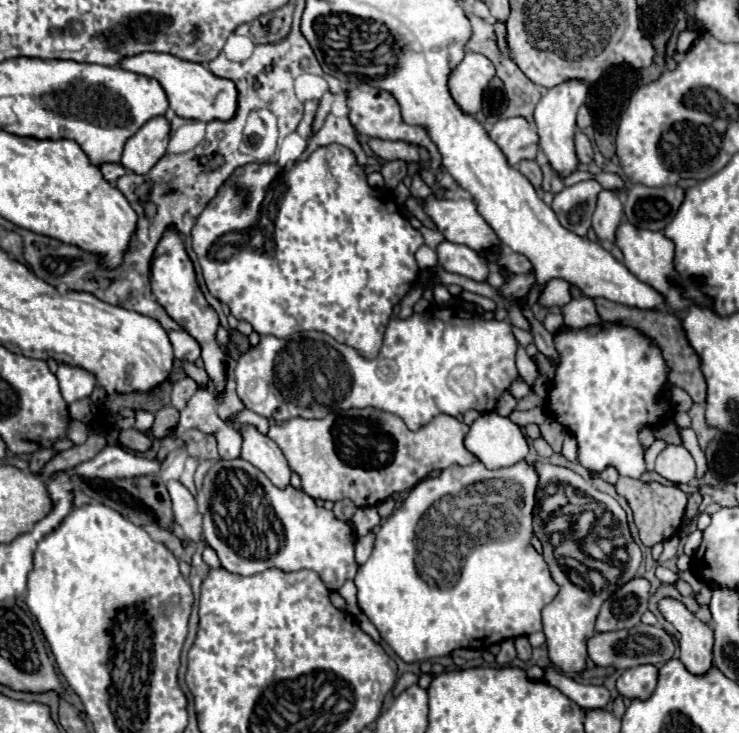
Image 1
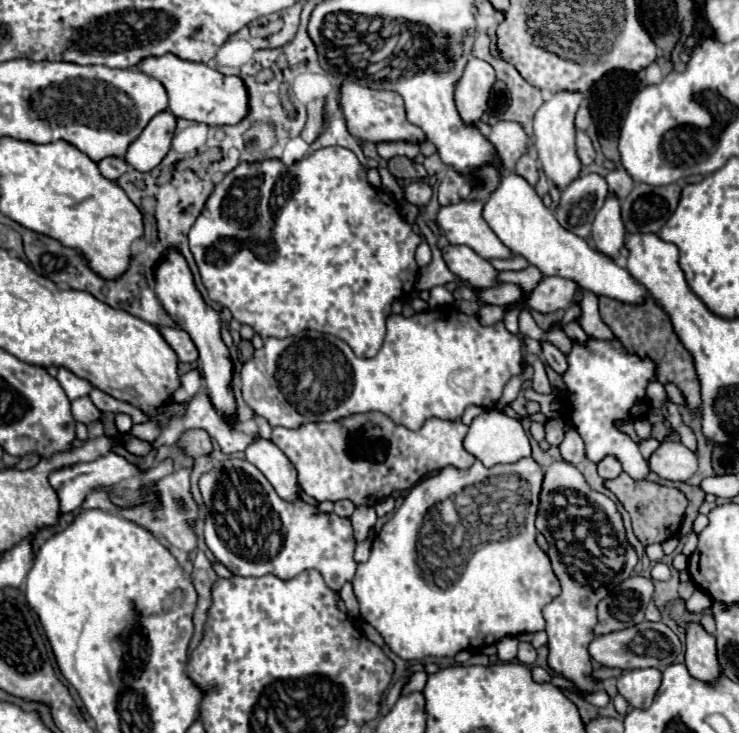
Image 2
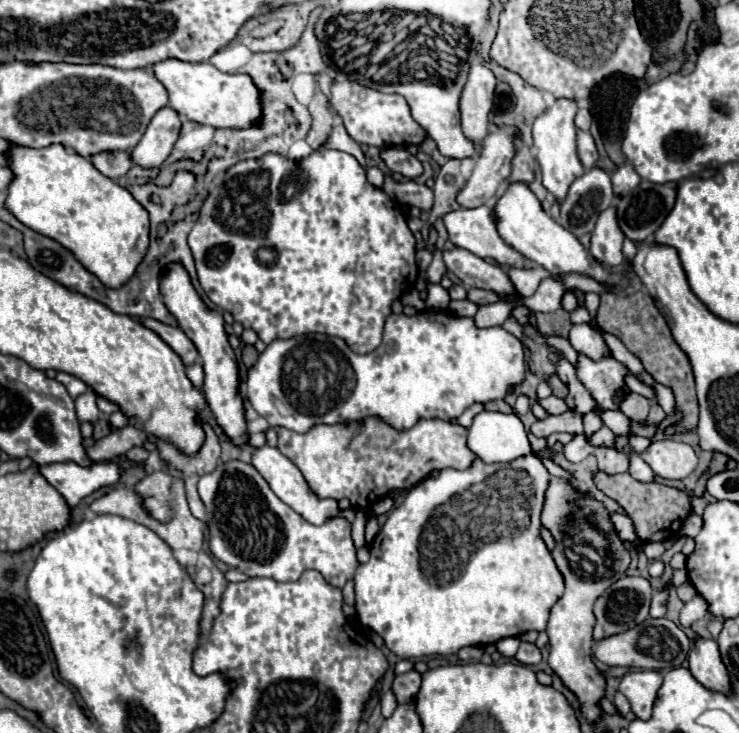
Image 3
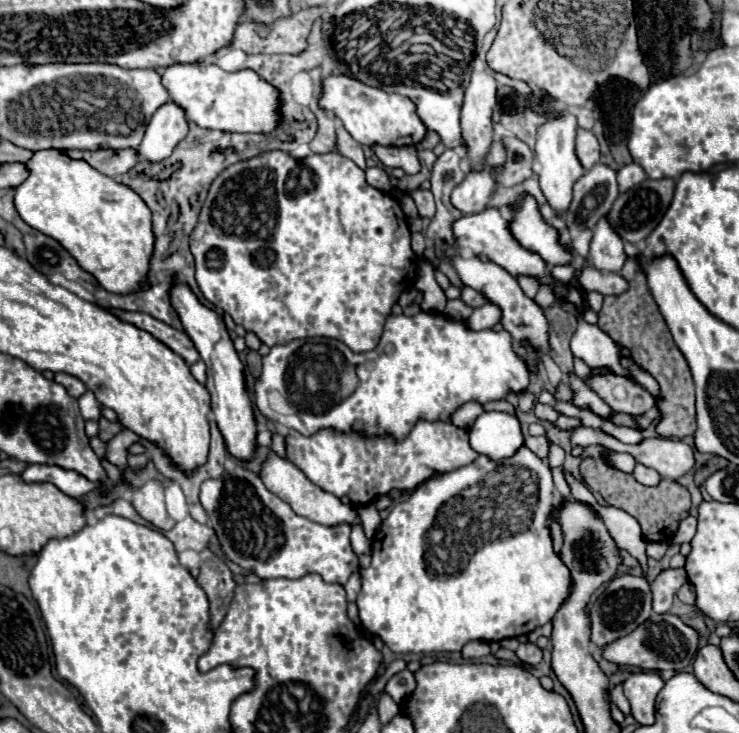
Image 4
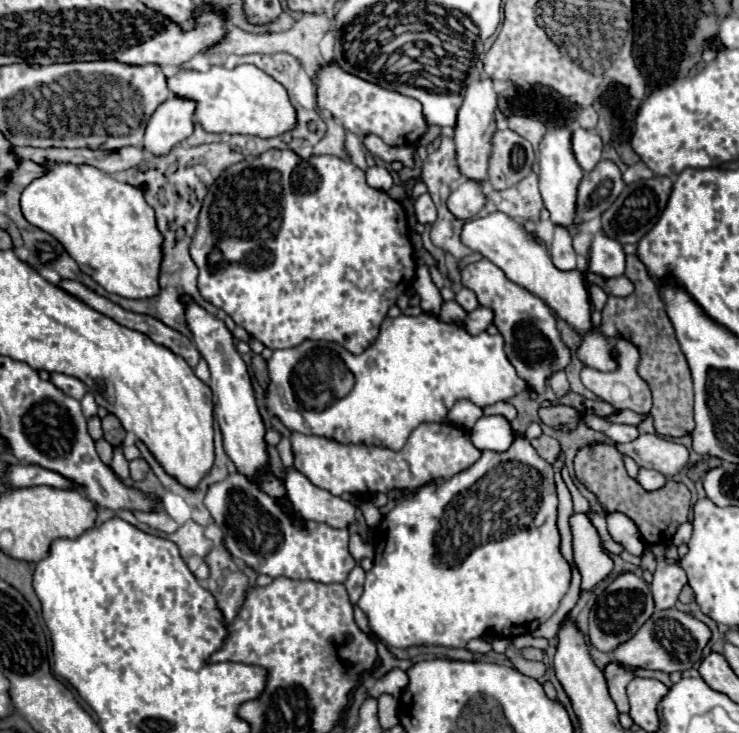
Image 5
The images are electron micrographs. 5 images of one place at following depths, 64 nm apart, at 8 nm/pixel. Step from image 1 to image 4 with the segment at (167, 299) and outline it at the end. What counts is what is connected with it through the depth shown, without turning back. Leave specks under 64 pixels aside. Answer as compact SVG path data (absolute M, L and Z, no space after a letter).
M176 284L176 288L172 288L172 306L176 308L184 332L192 338L196 350L200 352L200 358L206 362L208 368L208 380L206 380L206 388L212 396L212 412L216 416L216 424L224 436L226 442L226 450L246 462L252 460L256 456L256 418L254 418L254 404L250 400L248 394L248 386L246 386L246 378L244 378L244 364L238 358L238 352L234 350L232 338L224 326L224 320L210 308L206 308L204 304L198 302L198 298L192 294L192 290L188 286Z

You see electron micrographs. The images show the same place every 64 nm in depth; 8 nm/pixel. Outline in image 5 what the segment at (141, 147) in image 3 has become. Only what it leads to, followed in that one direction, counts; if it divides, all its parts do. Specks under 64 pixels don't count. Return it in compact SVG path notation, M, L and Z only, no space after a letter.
M170 96L152 114L144 136L144 148L156 156L168 154L178 142L186 140L194 132L194 114L194 100Z

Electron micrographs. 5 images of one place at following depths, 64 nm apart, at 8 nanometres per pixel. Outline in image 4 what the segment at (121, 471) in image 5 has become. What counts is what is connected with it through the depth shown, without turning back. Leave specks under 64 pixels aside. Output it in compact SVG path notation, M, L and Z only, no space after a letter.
M124 429L124 432L120 432L118 436L114 436L110 442L107 442L107 453L106 458L108 462L118 467L118 470L126 470L127 457L128 457L128 446L132 442L136 442L138 436L132 434L132 431Z

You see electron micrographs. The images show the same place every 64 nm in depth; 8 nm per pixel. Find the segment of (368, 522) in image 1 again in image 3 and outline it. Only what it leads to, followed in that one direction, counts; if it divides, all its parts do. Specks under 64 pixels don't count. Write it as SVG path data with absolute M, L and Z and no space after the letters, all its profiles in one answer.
M356 510L356 518L352 522L352 540L354 540L354 546L356 548L362 548L362 546L368 546L366 540L364 540L364 526L366 526L366 516L362 510Z

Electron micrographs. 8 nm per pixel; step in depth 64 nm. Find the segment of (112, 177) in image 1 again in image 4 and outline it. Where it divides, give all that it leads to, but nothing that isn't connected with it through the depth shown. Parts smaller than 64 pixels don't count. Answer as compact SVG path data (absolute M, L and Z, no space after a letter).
M134 148L126 150L66 150L66 156L72 160L84 160L92 168L100 170L106 176L118 176L126 174L130 168L134 168L140 160L138 152Z

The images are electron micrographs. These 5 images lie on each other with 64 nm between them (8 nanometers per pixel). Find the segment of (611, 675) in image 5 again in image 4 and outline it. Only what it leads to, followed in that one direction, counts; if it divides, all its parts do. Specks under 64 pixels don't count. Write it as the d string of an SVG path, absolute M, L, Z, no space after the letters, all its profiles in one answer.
M616 684L616 686L610 690L610 700L612 700L626 716L630 714L630 704L628 704L624 692L622 692L622 684Z

